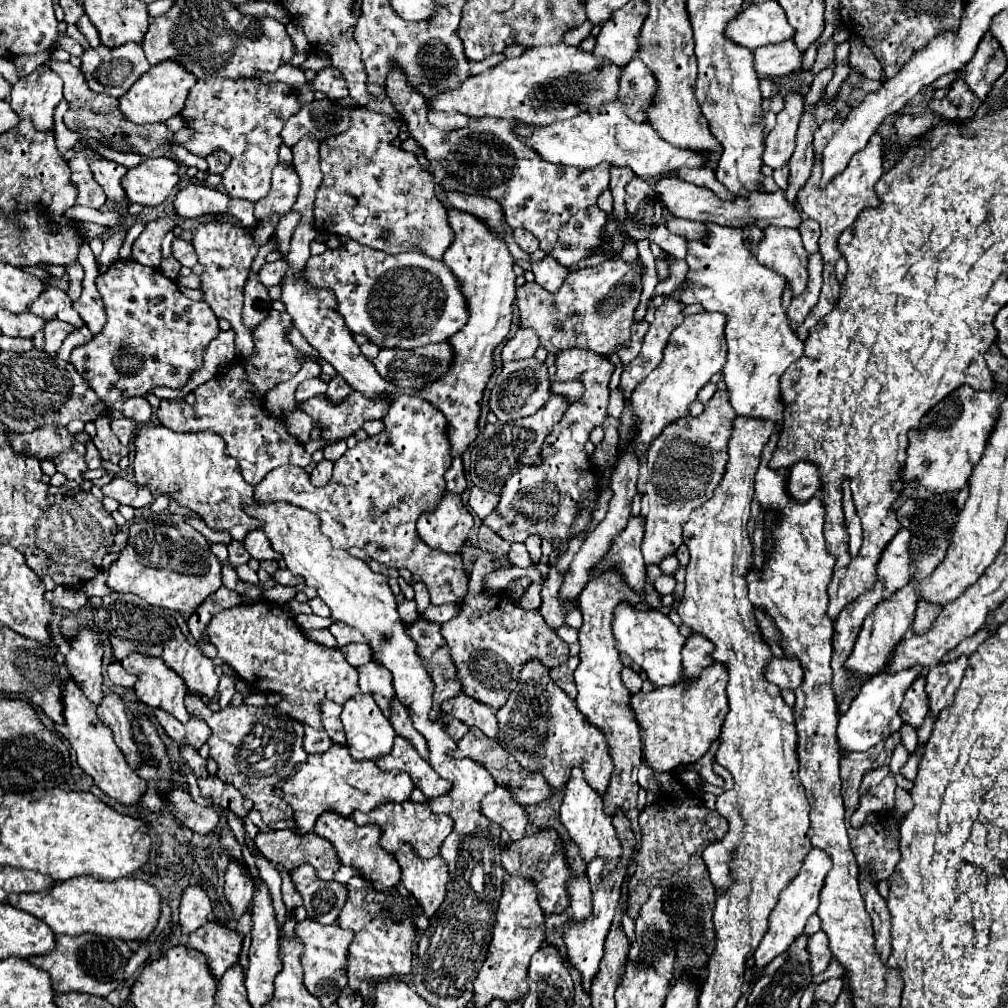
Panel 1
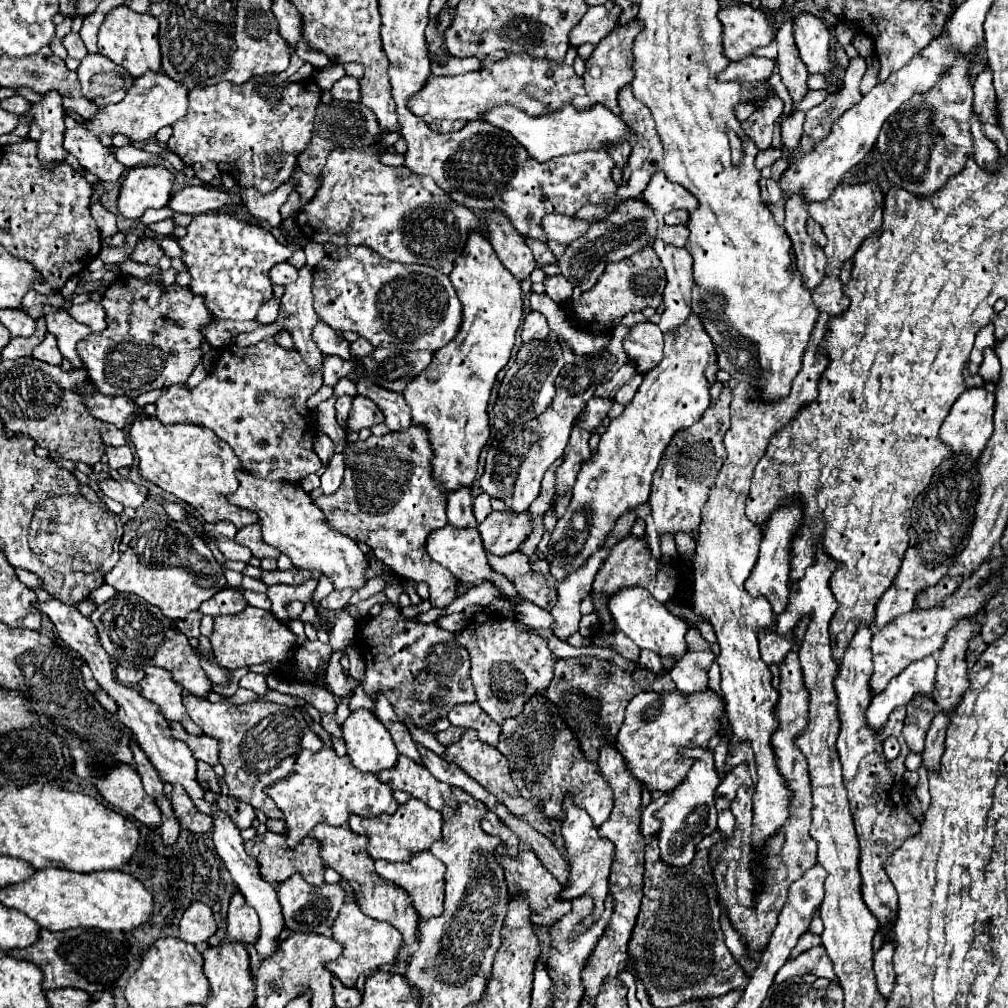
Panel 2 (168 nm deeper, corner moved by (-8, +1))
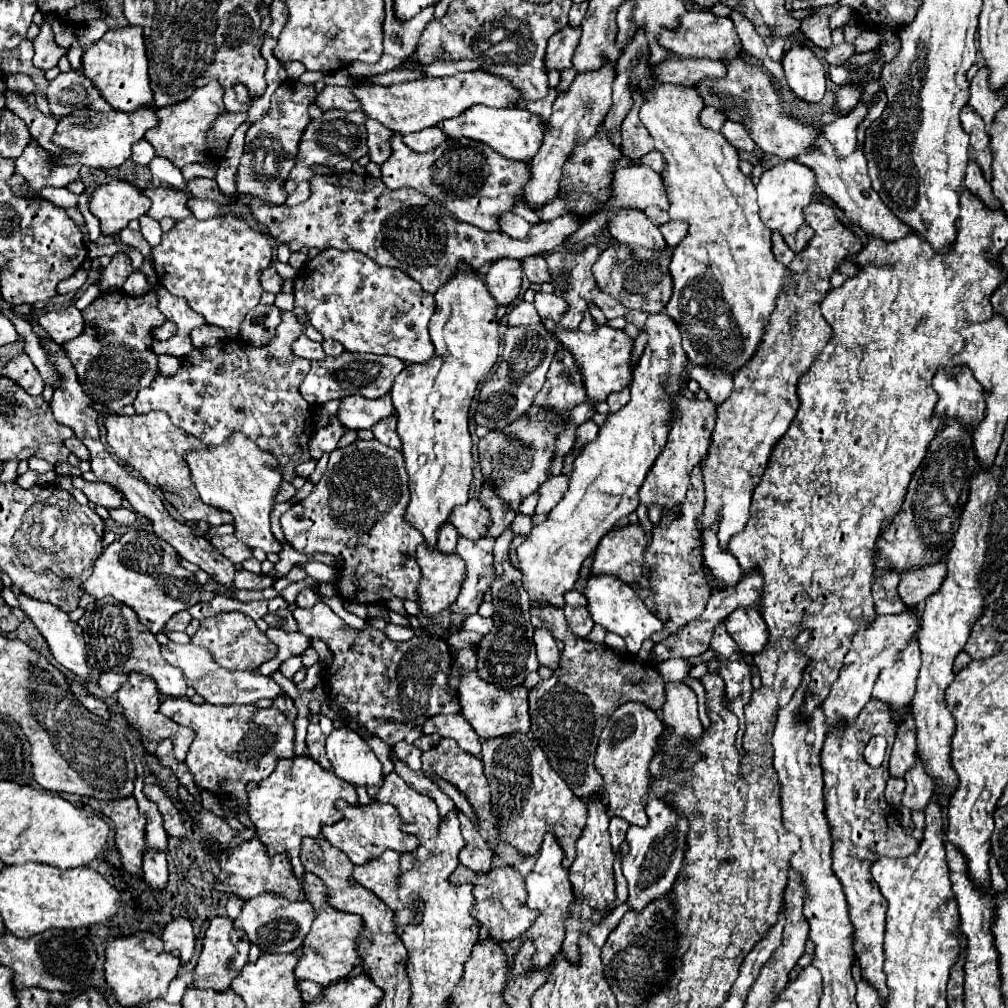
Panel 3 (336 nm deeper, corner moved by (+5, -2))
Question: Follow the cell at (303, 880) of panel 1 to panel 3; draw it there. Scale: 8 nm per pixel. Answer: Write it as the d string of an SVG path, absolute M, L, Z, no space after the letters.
M256 896L248 902L244 902L240 916L234 920L234 928L242 930L250 944L258 944L262 954L282 954L282 952L296 952L304 940L304 934L308 934L312 922L314 922L314 908L306 900L284 900L282 896Z

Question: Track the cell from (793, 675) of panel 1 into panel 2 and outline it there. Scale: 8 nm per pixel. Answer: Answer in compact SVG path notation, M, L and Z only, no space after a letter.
M765 633L765 637L761 637L761 659L767 665L783 665L785 657L789 655L789 651L793 649L793 633L787 635L779 635L779 633Z

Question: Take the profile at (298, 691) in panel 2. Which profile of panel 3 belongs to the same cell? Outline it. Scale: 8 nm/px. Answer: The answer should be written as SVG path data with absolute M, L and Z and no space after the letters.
M168 642L162 646L160 652L168 664L178 666L184 672L186 684L194 688L196 694L200 694L208 704L254 704L260 698L274 700L282 694L280 686L270 676L262 676L258 672L240 672L240 670L220 668L208 650L198 648L192 642L190 644Z

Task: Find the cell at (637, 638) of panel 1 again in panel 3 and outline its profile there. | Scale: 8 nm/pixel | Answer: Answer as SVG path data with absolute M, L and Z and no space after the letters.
M590 574L584 586L584 596L588 598L588 610L592 614L592 620L600 626L604 626L608 632L614 632L624 638L628 652L636 654L640 650L640 644L650 638L654 632L660 632L662 622L644 606L640 596L620 578L610 574Z

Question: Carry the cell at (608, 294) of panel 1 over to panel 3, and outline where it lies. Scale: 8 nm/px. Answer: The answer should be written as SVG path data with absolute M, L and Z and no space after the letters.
M610 240L600 258L594 264L594 278L602 292L620 300L626 308L640 308L644 312L660 312L672 296L672 276L668 270L672 248L648 250L634 244L622 244Z

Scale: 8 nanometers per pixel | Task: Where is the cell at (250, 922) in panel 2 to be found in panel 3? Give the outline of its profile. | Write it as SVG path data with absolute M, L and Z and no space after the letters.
M216 916L212 918L206 936L204 936L204 948L198 958L198 964L194 968L194 980L192 984L200 990L214 990L214 992L224 992L230 988L230 982L240 974L240 968L248 962L248 950L250 944L244 936L244 932L236 932L232 928L232 920L226 916Z

